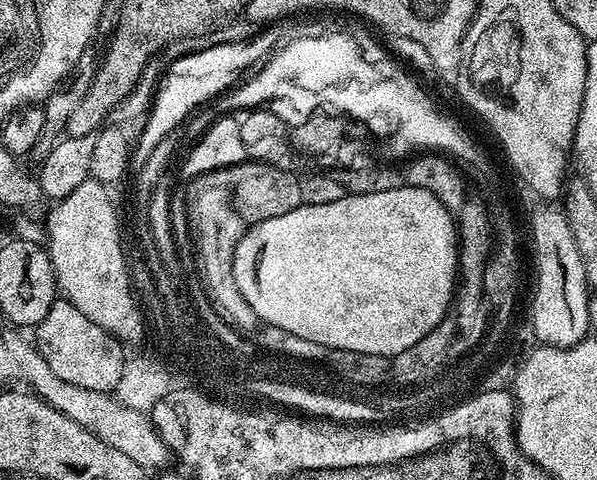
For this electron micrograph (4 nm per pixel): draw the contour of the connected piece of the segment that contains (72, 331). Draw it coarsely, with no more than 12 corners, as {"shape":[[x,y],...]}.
{"shape":[[58,300],[35,327],[47,368],[79,388],[122,385],[122,344]]}

